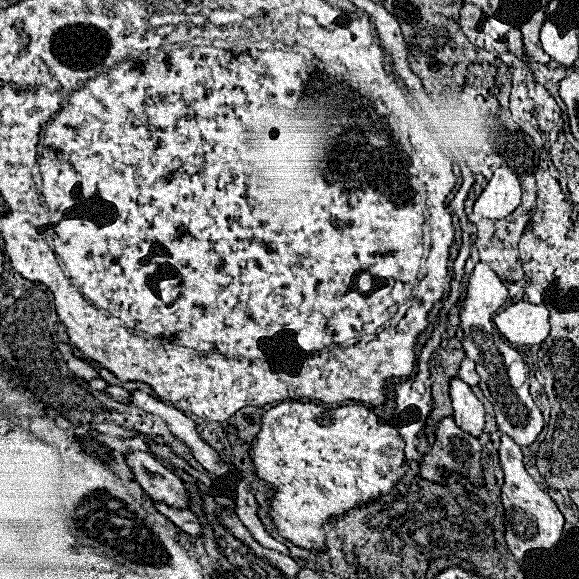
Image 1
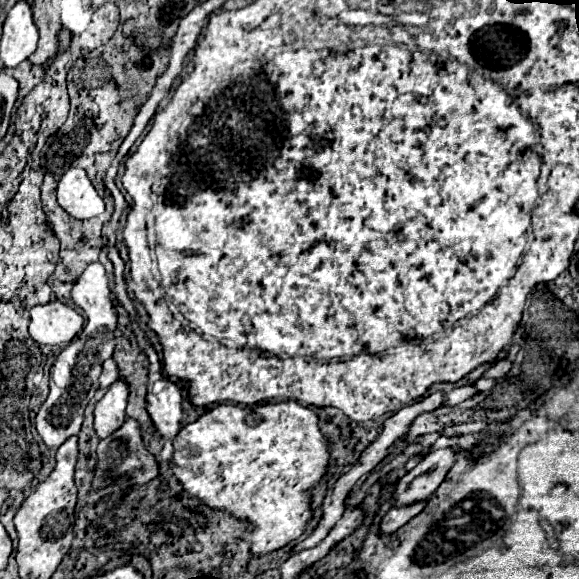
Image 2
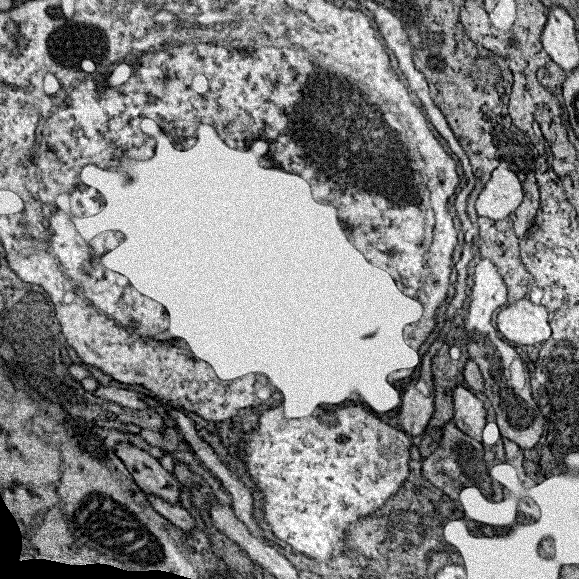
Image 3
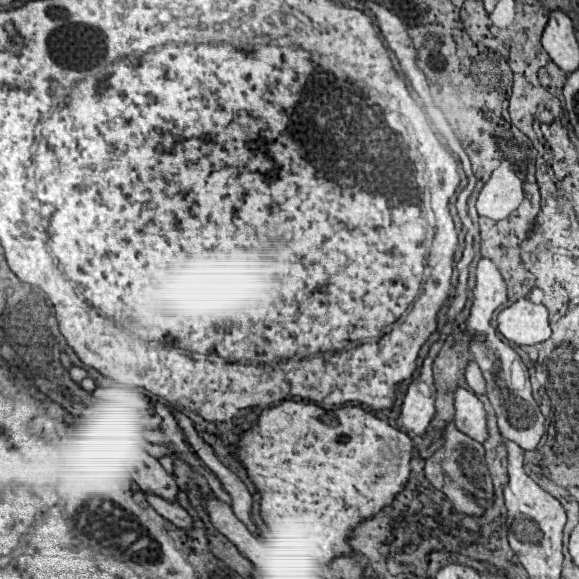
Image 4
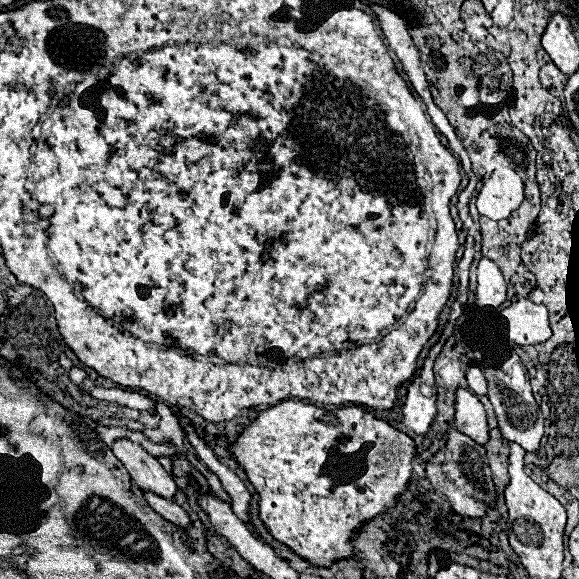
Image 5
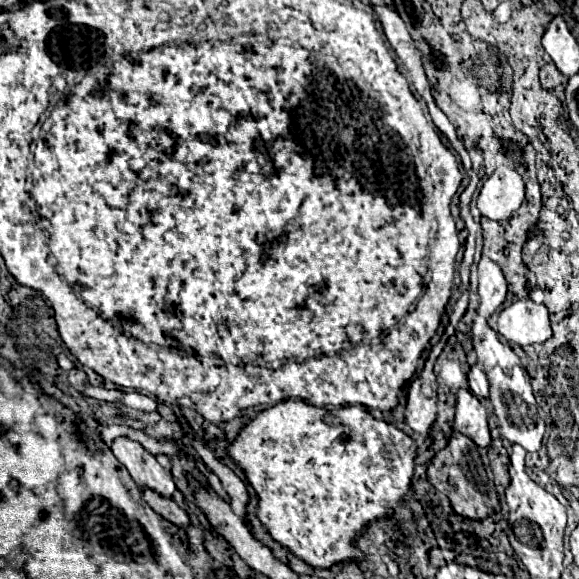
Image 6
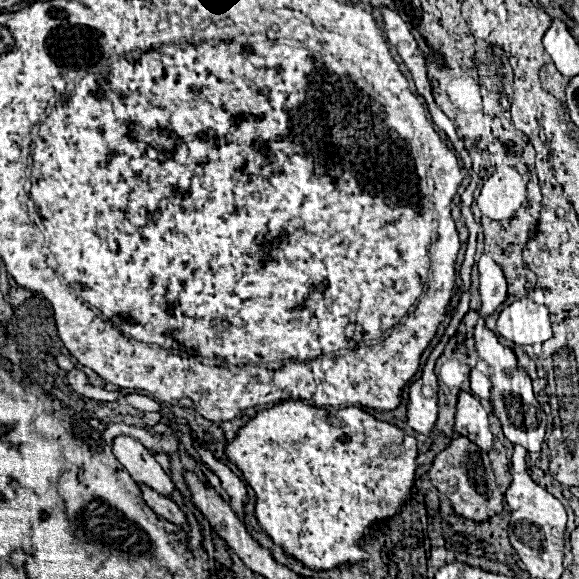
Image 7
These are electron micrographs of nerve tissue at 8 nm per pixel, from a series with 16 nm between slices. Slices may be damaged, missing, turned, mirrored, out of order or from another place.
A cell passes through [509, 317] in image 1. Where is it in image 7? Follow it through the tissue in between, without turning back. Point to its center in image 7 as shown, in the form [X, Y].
[524, 323]

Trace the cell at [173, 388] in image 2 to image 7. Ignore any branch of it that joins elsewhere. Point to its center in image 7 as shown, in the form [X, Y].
[421, 415]

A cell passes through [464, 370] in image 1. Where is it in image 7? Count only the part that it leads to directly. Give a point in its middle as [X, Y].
[480, 385]

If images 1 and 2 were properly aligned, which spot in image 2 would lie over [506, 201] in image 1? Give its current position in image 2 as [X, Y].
[72, 201]

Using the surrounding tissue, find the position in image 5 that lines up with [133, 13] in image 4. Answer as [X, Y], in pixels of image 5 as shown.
[133, 13]

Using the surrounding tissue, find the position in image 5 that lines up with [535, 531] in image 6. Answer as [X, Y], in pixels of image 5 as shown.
[535, 531]

